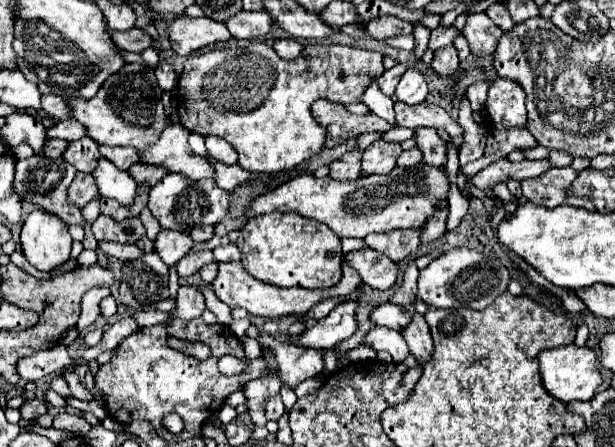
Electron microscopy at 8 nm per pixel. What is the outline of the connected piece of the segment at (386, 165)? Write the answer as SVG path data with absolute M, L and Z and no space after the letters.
M376 140L364 150L362 170L366 176L370 174L388 174L396 166L396 158L402 154L402 146L398 142Z

